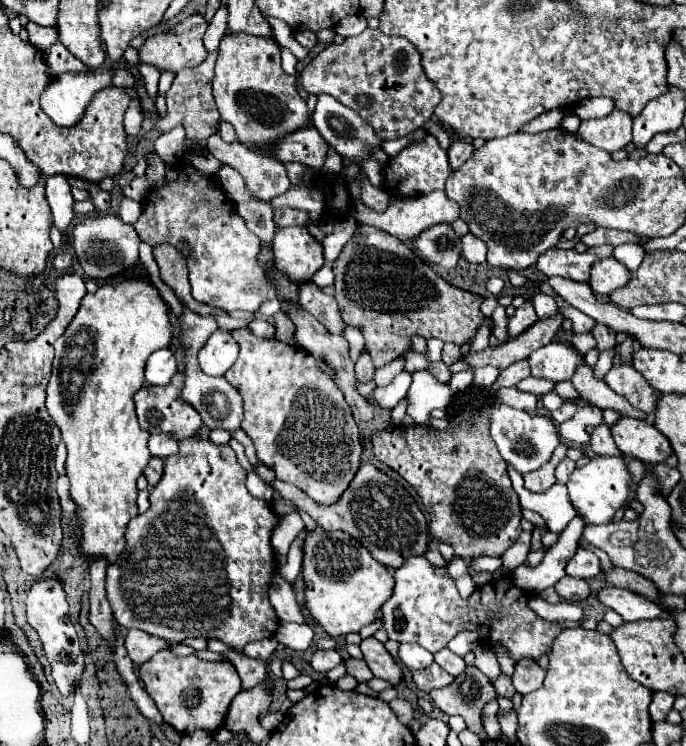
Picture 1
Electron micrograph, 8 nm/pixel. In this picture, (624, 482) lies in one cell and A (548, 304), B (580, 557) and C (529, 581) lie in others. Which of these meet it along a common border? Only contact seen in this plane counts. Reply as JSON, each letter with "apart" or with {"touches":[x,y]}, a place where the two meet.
{"A":"apart","B":"apart","C":{"touches":[581,518]}}

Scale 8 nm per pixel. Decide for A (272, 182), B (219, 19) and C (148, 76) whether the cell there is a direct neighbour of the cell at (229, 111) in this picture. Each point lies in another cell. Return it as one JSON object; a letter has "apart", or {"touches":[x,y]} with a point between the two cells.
{"A":{"touches":[254,151]},"B":{"touches":[219,41]},"C":"apart"}

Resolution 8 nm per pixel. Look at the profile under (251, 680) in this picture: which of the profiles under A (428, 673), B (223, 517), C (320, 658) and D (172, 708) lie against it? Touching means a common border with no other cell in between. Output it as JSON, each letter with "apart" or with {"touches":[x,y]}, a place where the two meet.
{"A":"apart","B":{"touches":[236,651]},"C":"apart","D":{"touches":[237,673]}}

